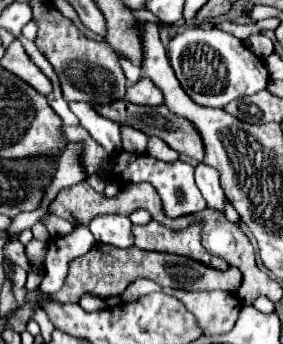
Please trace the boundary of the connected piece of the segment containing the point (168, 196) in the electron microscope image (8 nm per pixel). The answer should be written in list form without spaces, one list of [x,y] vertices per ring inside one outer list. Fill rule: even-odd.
[[[121,152],[115,160],[111,160],[111,176],[119,180],[121,176],[121,182],[123,184],[131,184],[131,182],[151,182],[161,200],[163,200],[163,208],[165,212],[169,212],[171,216],[179,216],[179,214],[191,214],[191,212],[199,212],[203,210],[207,204],[205,204],[205,198],[201,196],[201,192],[197,190],[197,184],[193,180],[193,166],[187,164],[187,162],[181,162],[181,160],[175,160],[175,162],[163,162],[163,160],[157,160],[149,154],[129,154],[129,152]],[[177,186],[184,186],[184,203],[183,192],[177,190]]]

